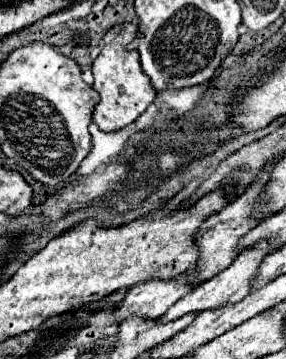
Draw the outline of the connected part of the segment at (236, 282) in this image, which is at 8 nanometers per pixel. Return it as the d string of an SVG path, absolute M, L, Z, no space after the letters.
M261 241L257 247L245 249L225 271L221 271L221 273L217 273L213 279L197 285L191 293L187 293L185 297L181 297L181 301L177 301L173 307L169 307L169 309L159 317L159 323L169 323L169 321L181 319L183 315L189 315L189 313L203 313L203 311L209 311L209 309L219 309L219 307L233 305L233 303L241 301L245 295L249 295L253 275L257 273L257 265L261 265L261 261L263 261L263 257L265 257L267 253L269 253L269 247L267 247L265 241Z

